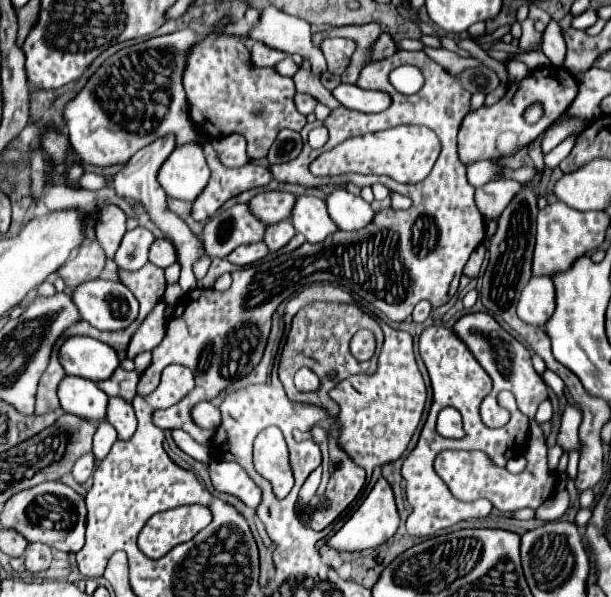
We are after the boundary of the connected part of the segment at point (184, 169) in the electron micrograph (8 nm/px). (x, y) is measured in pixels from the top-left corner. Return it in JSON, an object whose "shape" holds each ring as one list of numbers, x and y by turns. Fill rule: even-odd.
{"shape":[[198,136,190,146,176,148,158,172,158,182,170,198,194,202,210,180,210,168,202,154,202,142,208,138]]}

